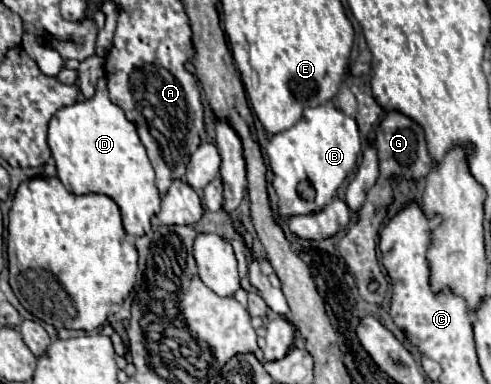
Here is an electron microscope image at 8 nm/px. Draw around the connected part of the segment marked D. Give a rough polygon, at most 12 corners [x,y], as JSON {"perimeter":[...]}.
{"perimeter":[[96,95],[48,123],[58,179],[138,237],[160,211],[136,127]]}

